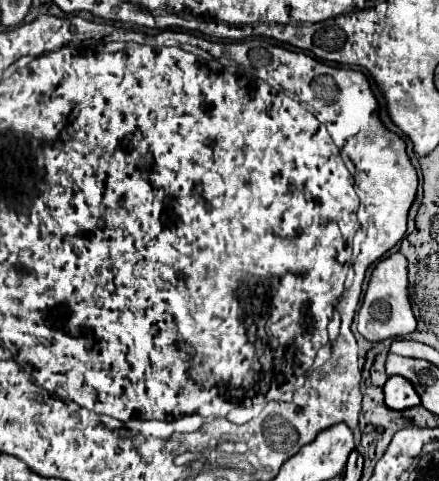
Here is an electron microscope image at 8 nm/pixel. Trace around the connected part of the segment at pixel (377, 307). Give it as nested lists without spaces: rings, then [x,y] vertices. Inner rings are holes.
[[[393,253],[379,261],[371,273],[369,287],[357,311],[357,331],[369,341],[385,341],[391,337],[409,335],[415,331],[415,327],[417,321],[407,299],[407,259],[401,253]]]

